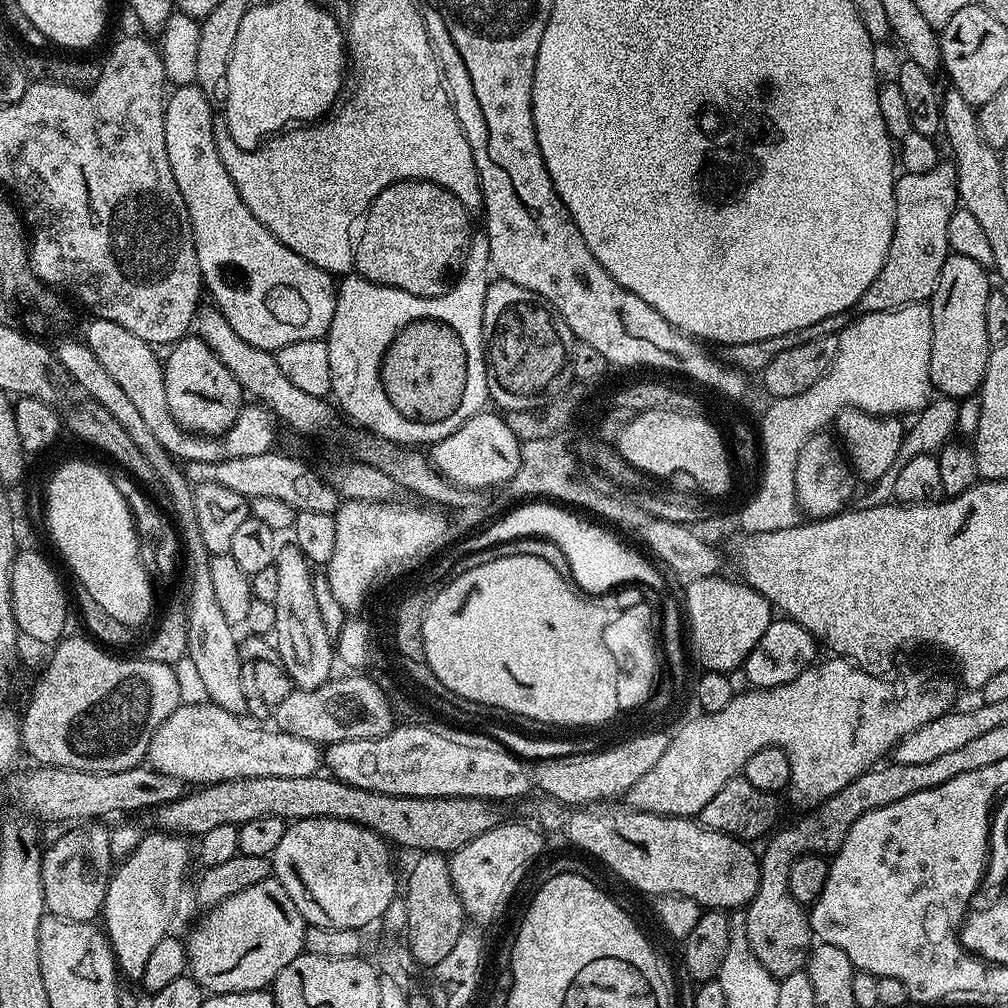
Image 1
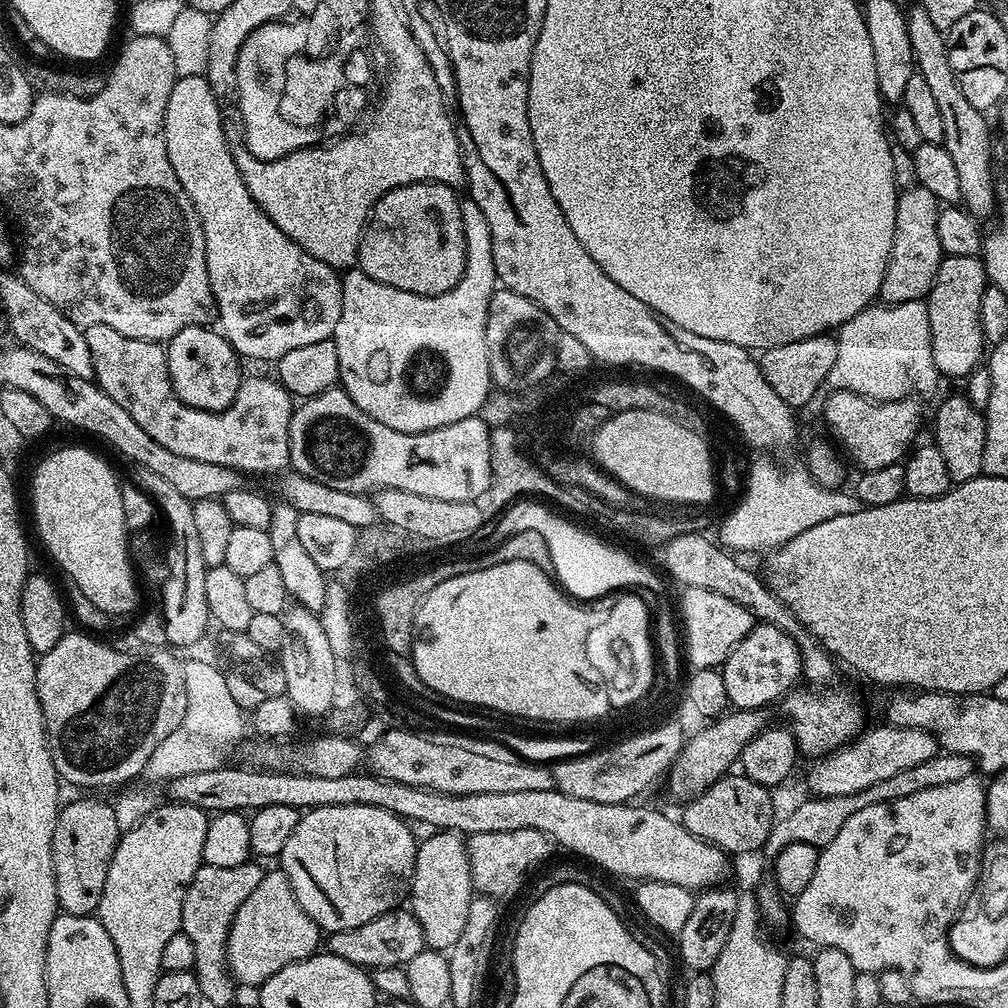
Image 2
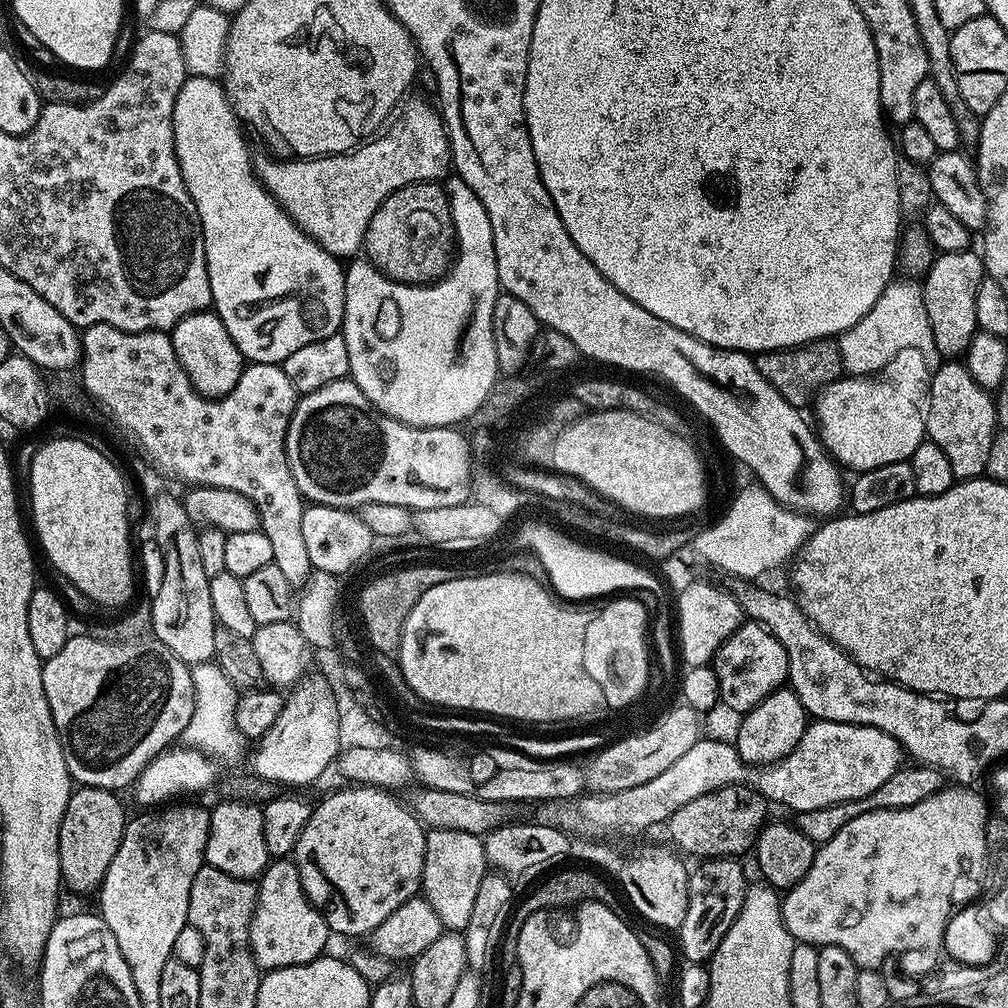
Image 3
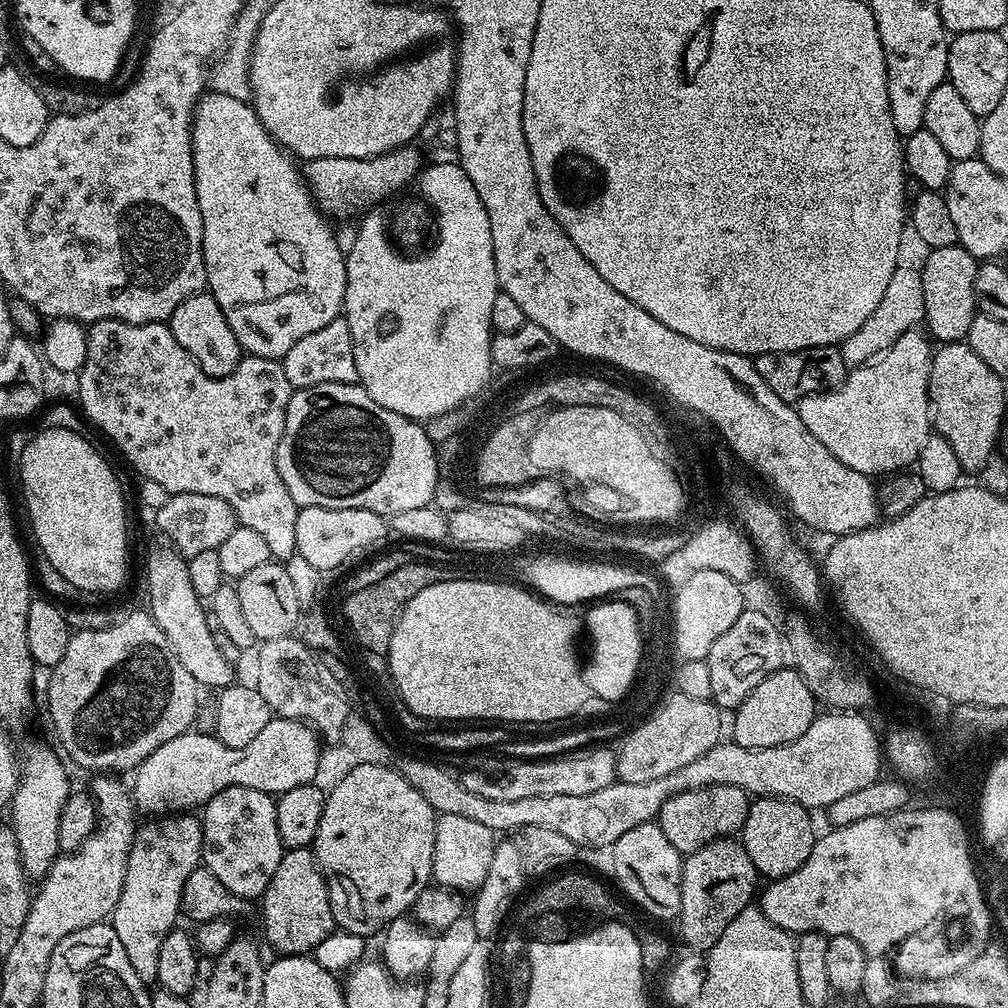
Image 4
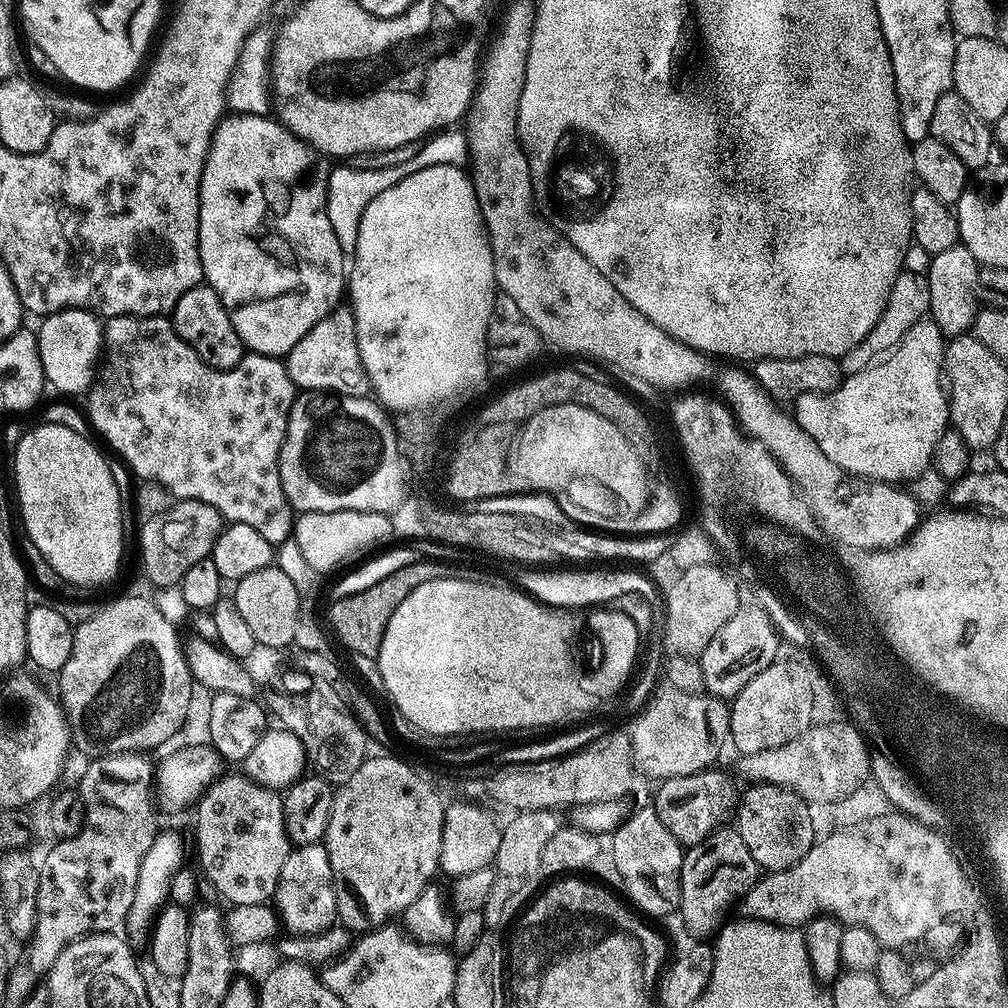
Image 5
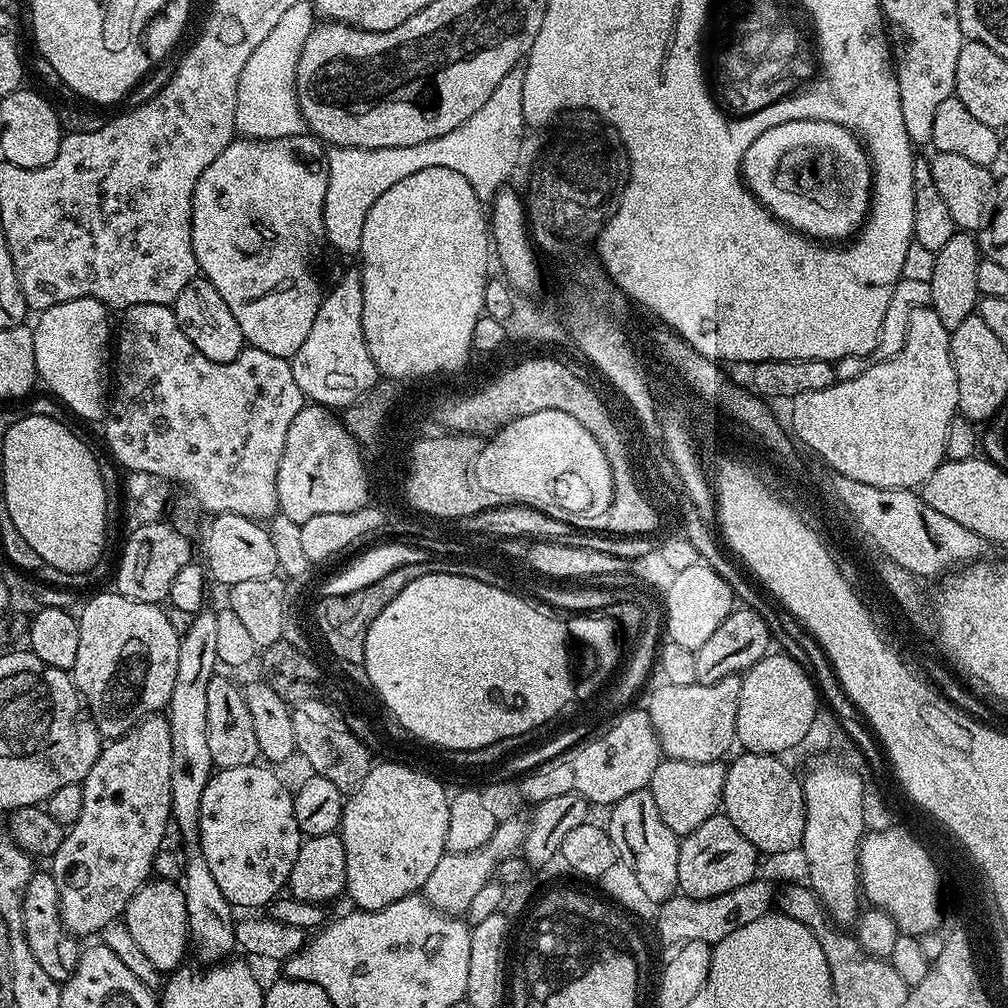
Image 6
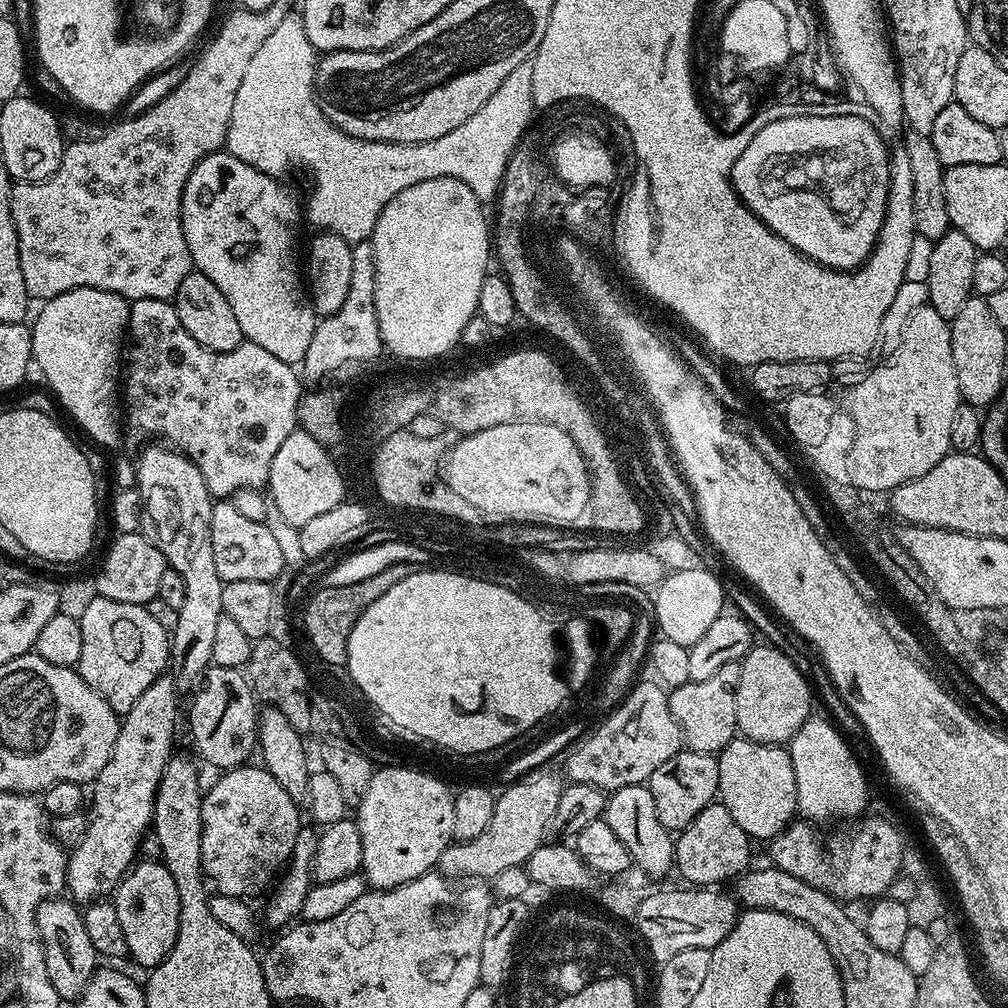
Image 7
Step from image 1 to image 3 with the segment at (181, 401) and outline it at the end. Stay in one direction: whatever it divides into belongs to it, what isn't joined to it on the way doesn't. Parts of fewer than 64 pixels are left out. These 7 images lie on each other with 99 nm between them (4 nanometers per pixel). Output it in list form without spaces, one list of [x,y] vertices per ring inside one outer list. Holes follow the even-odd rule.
[[[205,310],[183,316],[170,329],[170,335],[174,354],[200,395],[215,398],[234,390],[238,378],[245,370],[246,361],[234,338],[230,338],[230,330],[226,330],[222,318],[215,311]]]

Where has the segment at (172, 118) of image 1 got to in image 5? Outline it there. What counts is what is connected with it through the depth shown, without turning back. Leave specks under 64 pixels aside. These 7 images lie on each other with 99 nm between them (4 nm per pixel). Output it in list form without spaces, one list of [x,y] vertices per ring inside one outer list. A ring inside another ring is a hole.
[[[225,115],[212,136],[212,145],[202,170],[200,183],[200,257],[204,280],[209,288],[220,295],[222,306],[230,314],[230,322],[234,322],[234,330],[238,330],[238,338],[242,338],[245,349],[257,356],[287,357],[289,350],[298,346],[310,330],[323,316],[332,311],[334,305],[346,292],[346,253],[338,246],[338,237],[334,235],[334,226],[330,226],[328,213],[328,173],[330,164],[321,153],[311,148],[302,138],[298,138],[281,124],[279,119],[268,116]]]

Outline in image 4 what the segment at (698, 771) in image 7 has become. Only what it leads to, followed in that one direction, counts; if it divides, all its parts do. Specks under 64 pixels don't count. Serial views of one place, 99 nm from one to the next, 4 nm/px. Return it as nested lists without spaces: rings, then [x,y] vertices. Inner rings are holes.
[[[715,784],[705,788],[695,788],[679,792],[662,806],[658,823],[662,834],[670,841],[670,846],[681,854],[696,852],[715,840],[735,837],[744,829],[750,803],[749,793],[738,786]]]

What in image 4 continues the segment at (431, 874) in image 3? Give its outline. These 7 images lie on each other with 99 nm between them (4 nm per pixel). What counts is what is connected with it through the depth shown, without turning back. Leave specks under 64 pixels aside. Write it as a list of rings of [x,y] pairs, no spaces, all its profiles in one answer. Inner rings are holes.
[[[458,814],[437,815],[432,880],[439,887],[451,888],[452,891],[461,894],[468,894],[468,891],[471,893],[479,888],[490,871],[490,861],[494,858],[497,843],[497,833],[470,818],[462,818]]]

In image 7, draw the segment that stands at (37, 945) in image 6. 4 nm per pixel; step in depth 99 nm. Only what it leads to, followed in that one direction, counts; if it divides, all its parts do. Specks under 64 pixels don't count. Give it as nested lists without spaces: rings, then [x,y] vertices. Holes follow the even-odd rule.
[[[68,898],[47,900],[42,902],[42,906],[38,906],[36,921],[38,934],[44,943],[46,970],[50,974],[50,982],[54,982],[54,990],[58,990],[61,1001],[79,1000],[98,970],[98,955],[86,932],[81,909]]]

